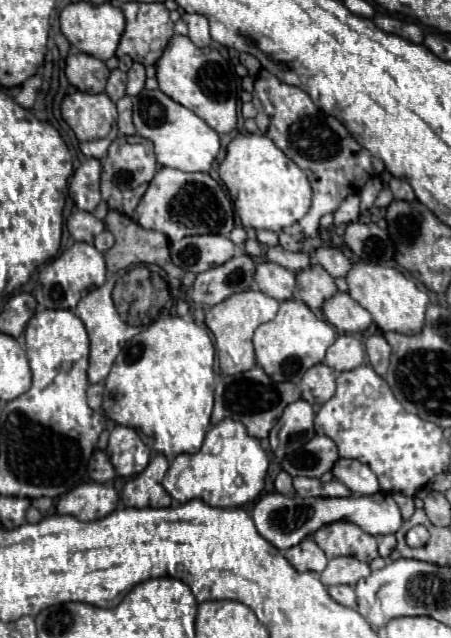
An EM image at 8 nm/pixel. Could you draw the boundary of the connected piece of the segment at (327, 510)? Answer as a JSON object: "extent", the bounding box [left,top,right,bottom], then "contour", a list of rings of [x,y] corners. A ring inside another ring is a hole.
{"extent":[251,493,403,551],"contour":[[[267,493],[259,499],[251,517],[255,521],[259,535],[263,535],[263,539],[267,539],[279,551],[285,551],[285,549],[301,543],[307,535],[321,529],[325,523],[333,523],[333,521],[341,521],[341,519],[357,523],[369,535],[395,533],[403,523],[399,505],[393,501],[393,497],[389,493],[351,495],[347,499],[315,499],[315,497],[291,499],[281,493]]]}

